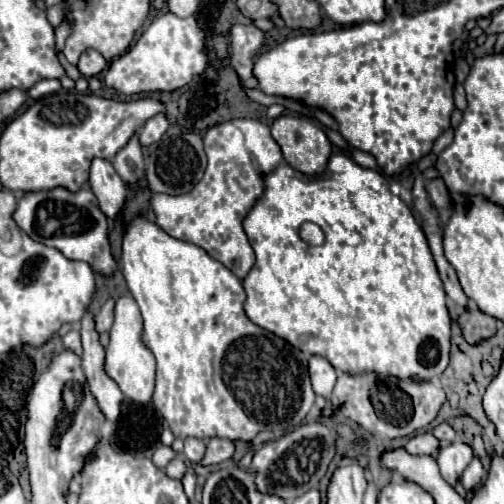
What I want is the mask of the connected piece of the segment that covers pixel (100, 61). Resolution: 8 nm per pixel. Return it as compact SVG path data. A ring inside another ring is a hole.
M93 48L85 50L85 52L81 54L81 58L79 58L79 64L77 64L79 72L81 72L85 78L91 78L91 76L101 74L101 72L105 70L105 66L107 66L105 58L103 58L97 50L93 50Z

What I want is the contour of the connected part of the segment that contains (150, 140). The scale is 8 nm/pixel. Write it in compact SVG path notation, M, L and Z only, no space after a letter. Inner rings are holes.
M161 114L153 116L151 120L147 120L143 130L139 132L141 146L151 146L151 144L159 142L161 136L167 132L167 128L169 128L169 120L165 116L161 116Z

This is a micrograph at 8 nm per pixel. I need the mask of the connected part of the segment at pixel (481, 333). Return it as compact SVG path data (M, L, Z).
M473 300L467 302L465 310L457 318L457 324L463 332L463 338L473 346L495 336L495 332L497 332L497 320L483 314Z

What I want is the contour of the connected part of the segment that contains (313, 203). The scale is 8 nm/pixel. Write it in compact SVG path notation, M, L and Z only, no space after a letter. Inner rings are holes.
M333 154L319 178L281 164L265 176L265 192L243 226L251 234L257 256L253 270L243 280L247 292L245 312L251 322L281 336L305 354L327 358L335 370L351 376L377 372L379 376L427 382L443 374L449 364L451 338L445 290L419 222L405 202L391 194L381 172L363 168L345 154ZM303 222L315 222L325 232L321 246L311 248L299 238Z

